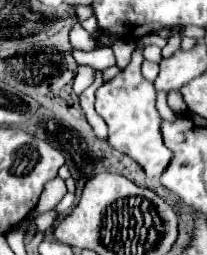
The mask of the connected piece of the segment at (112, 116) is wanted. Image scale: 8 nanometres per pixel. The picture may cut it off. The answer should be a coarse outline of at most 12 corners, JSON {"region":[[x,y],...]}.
{"region":[[142,52],[96,90],[112,148],[158,180],[172,152],[160,136]]}

